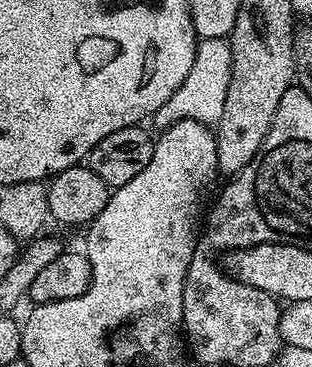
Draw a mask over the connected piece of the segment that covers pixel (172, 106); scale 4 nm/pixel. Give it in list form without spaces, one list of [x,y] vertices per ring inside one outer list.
[[[198,39],[195,62],[191,62],[191,71],[183,78],[183,86],[159,106],[159,110],[151,117],[158,129],[164,130],[180,120],[194,120],[206,126],[215,126],[219,118],[223,118],[223,102],[227,98],[227,86],[231,74],[231,54],[228,39]]]

